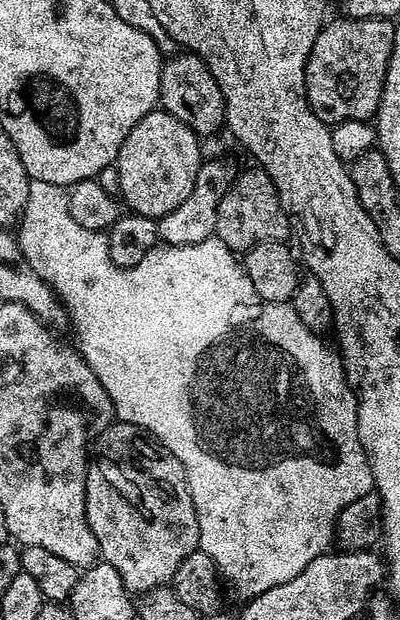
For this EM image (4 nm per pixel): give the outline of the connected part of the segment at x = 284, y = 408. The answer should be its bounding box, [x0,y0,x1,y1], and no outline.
[20,180,374,602]

